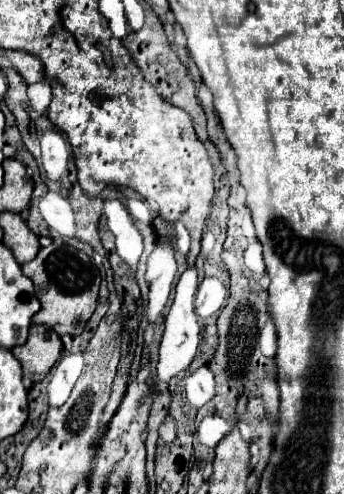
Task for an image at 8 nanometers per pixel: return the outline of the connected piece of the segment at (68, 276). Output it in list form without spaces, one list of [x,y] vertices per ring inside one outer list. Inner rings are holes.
[[[60,246],[56,250],[52,248],[40,248],[34,260],[22,264],[22,272],[34,282],[36,294],[40,298],[40,312],[32,318],[34,324],[50,326],[56,334],[64,336],[78,336],[90,316],[94,314],[96,300],[98,300],[98,286],[100,286],[100,274],[94,268],[90,256],[86,256],[82,250],[76,250],[74,246]]]

